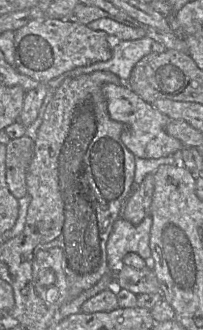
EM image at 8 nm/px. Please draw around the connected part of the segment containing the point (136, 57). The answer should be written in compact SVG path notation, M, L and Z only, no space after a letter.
M148 36L136 40L115 40L112 42L112 57L109 60L74 68L51 79L46 84L48 88L58 88L68 78L75 78L96 71L111 72L118 76L122 83L128 83L136 63L152 52L153 42L154 40Z

